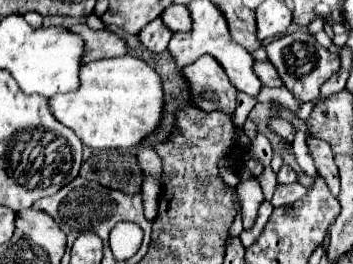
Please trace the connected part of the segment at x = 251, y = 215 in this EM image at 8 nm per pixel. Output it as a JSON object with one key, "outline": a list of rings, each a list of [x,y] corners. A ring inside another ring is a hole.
{"outline":[[[249,177],[249,179],[241,179],[239,185],[235,187],[237,195],[241,199],[241,209],[243,209],[243,227],[249,229],[257,217],[259,205],[265,201],[263,197],[263,189],[259,185],[257,177]]]}

